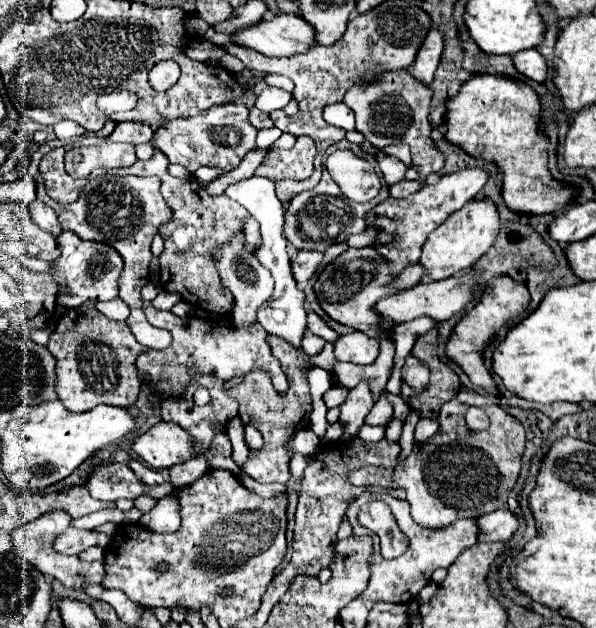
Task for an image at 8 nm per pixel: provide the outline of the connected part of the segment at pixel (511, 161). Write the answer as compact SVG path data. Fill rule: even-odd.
M476 74L466 80L454 98L446 100L444 138L472 158L494 162L502 172L504 204L518 214L552 214L574 198L570 186L556 182L546 168L548 138L538 128L540 98L536 92L504 76Z

